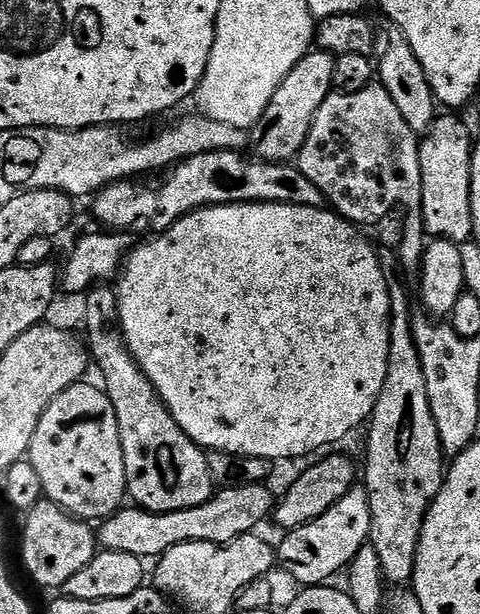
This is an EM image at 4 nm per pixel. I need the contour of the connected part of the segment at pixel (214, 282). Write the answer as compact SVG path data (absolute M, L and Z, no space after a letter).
M237 203L237 204L236 204L236 205L206 205L206 207L205 207L205 208L203 208L203 209L195 209L195 210L193 210L193 211L192 211L192 213L190 213L190 214L189 214L189 215L185 215L185 216L184 216L184 217L182 217L182 218L181 218L181 220L179 220L179 221L175 221L175 222L174 222L174 223L173 223L173 227L169 227L169 228L168 228L168 229L166 229L166 231L164 231L164 232L163 232L163 233L160 233L160 234L158 234L158 235L155 235L155 236L152 236L152 237L151 237L151 238L150 238L150 239L151 239L151 240L152 240L152 241L147 241L147 242L145 242L145 243L144 243L144 245L139 245L139 244L136 244L136 245L135 245L135 246L134 246L134 248L132 248L132 250L131 250L131 252L130 252L130 253L128 253L128 254L127 254L127 256L126 256L126 258L125 258L125 264L124 264L124 265L123 265L123 266L122 266L122 269L121 269L121 272L120 272L120 274L119 274L119 276L118 276L118 278L117 278L117 292L118 292L118 294L119 294L119 310L120 310L120 311L121 311L121 323L122 323L122 324L123 324L123 334L124 334L124 335L125 335L125 339L126 339L126 340L127 340L127 347L128 347L128 349L130 349L130 351L131 351L131 353L132 353L132 355L134 355L134 357L135 357L135 362L137 362L137 364L139 364L139 366L140 366L140 367L141 367L141 371L142 371L142 372L143 372L143 374L145 374L145 376L146 376L146 377L148 377L148 378L149 378L149 379L150 379L150 380L151 380L151 382L152 382L152 383L153 383L153 387L154 387L154 388L155 388L155 389L156 389L156 391L158 391L158 392L159 392L159 398L161 398L161 399L162 399L162 400L163 400L163 402L165 402L165 404L166 404L166 405L167 405L167 410L169 410L169 412L171 412L171 414L172 414L172 415L173 415L173 419L177 419L177 427L181 427L181 431L185 431L185 435L189 435L189 439L193 439L193 443L197 443L197 444L198 444L198 445L199 445L199 447L200 447L200 449L202 449L202 450L204 450L204 451L225 451L225 452L226 452L226 453L230 453L230 454L232 454L232 455L234 455L234 456L235 456L235 457L263 457L263 458L264 458L264 459L266 459L266 460L267 460L267 461L269 461L269 462L272 462L272 463L278 463L278 461L291 461L291 460L293 460L293 459L294 459L294 457L307 457L307 456L308 456L308 457L307 457L307 458L310 458L310 457L311 457L311 456L312 456L312 455L315 455L315 454L318 454L318 453L319 453L319 452L320 452L320 451L323 451L323 450L319 450L319 451L318 451L318 449L323 449L323 448L325 448L325 447L326 447L326 445L335 445L335 444L337 444L337 443L338 443L338 441L343 441L343 440L345 440L345 439L346 439L346 437L347 437L347 436L349 436L349 435L350 435L350 433L351 433L351 432L353 432L353 431L354 431L354 429L355 429L355 428L357 428L357 427L358 427L358 425L359 425L359 424L361 424L361 423L362 423L362 421L363 421L363 424L364 424L364 422L366 422L366 421L367 421L367 420L368 420L368 418L370 418L370 415L371 415L371 413L372 413L372 411L374 411L374 410L375 410L375 404L376 404L376 403L377 403L377 399L378 399L378 398L379 398L379 396L380 396L380 395L381 395L381 391L382 391L382 390L383 390L383 388L384 388L384 387L385 387L385 375L386 375L386 374L387 374L387 368L388 368L388 367L389 367L389 335L390 335L390 334L391 334L391 296L390 296L390 295L389 295L389 287L388 287L388 286L387 286L387 284L386 284L386 283L385 283L385 275L384 275L384 274L383 274L383 271L382 271L382 269L381 269L381 263L380 263L380 262L379 262L379 254L378 254L378 252L377 252L377 249L376 249L376 246L375 246L375 245L374 245L374 247L373 247L373 246L371 246L371 245L370 245L370 243L369 243L369 242L367 242L367 241L366 241L366 239L365 239L365 238L363 238L363 233L364 233L364 230L363 230L363 229L362 229L362 228L360 228L360 226L358 226L358 225L356 225L356 224L352 224L352 223L350 223L350 222L349 222L349 221L347 221L347 220L346 220L346 218L344 218L344 217L343 217L343 216L339 216L339 214L338 214L338 213L337 213L337 212L335 212L335 211L332 211L332 210L331 210L331 209L330 209L330 208L327 208L327 207L301 207L301 206L300 206L300 205L278 205L278 204L277 204L277 203Z

